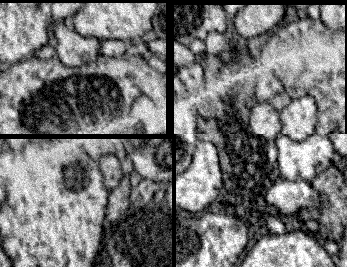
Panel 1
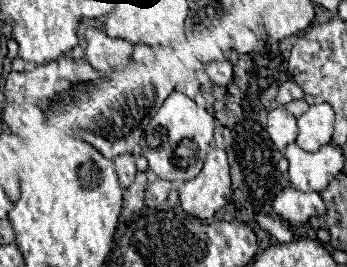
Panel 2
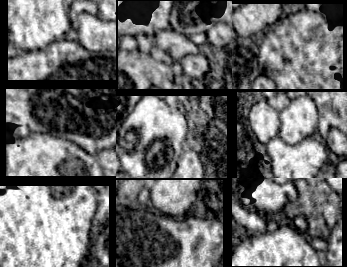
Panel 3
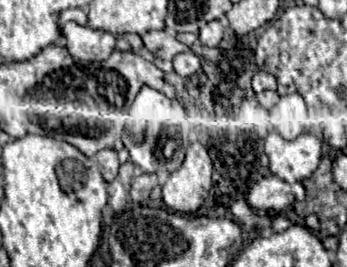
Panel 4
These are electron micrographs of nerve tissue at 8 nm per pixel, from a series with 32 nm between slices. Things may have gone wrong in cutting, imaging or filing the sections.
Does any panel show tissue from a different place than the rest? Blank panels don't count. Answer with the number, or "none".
none

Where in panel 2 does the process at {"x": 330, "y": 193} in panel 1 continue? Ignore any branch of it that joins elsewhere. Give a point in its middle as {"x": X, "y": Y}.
{"x": 346, "y": 218}

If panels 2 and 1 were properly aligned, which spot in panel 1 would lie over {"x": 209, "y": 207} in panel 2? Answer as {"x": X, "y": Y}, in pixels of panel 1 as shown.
{"x": 198, "y": 200}

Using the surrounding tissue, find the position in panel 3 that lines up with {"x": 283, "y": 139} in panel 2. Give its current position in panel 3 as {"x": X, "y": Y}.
{"x": 267, "y": 134}

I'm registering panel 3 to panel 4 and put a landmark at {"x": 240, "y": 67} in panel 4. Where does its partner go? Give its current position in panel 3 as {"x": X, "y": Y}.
{"x": 241, "y": 71}

